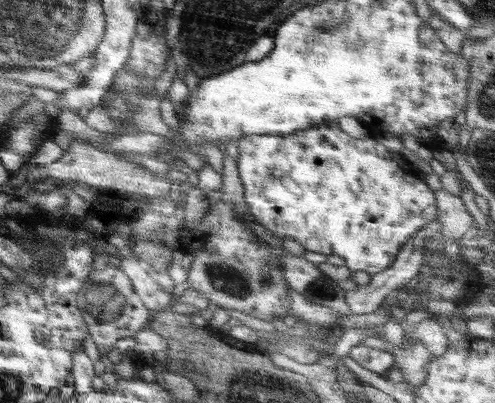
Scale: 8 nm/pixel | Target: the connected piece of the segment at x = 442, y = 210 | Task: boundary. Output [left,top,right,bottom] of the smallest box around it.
[434,189,474,240]

